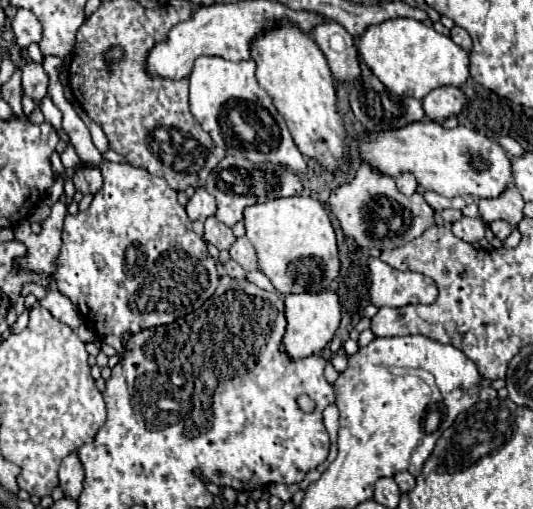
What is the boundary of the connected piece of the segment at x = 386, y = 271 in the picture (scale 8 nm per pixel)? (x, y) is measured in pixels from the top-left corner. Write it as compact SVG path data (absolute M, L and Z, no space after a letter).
M367 259L371 285L369 297L375 307L405 307L411 303L429 305L437 299L437 285L431 277L413 271L399 271L381 259Z

